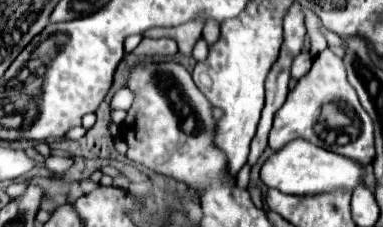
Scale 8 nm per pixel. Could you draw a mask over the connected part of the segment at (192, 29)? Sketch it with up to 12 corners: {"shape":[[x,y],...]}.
{"shape":[[203,22],[181,24],[177,28],[151,28],[148,38],[173,38],[183,56],[191,56],[201,38]]}

